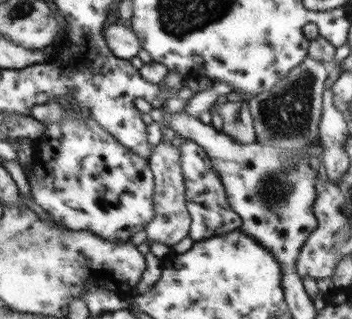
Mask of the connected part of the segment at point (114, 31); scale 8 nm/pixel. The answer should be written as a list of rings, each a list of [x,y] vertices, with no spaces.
[[[114,23],[102,30],[105,42],[113,56],[129,61],[131,58],[138,56],[141,50],[141,41],[133,32],[133,29],[121,23]]]

